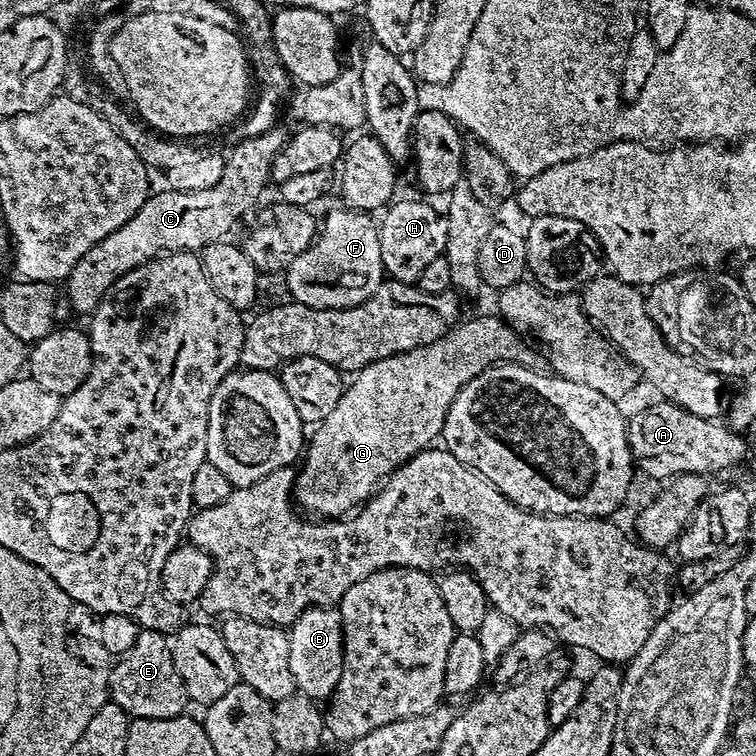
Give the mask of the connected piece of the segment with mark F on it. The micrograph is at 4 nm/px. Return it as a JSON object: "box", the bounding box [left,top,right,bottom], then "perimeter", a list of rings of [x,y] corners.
{"box":[287,207,386,308],"perimeter":[[[339,207],[323,218],[313,243],[287,268],[288,292],[292,295],[289,297],[297,304],[311,308],[353,308],[366,302],[386,279],[377,221],[367,212]]]}

